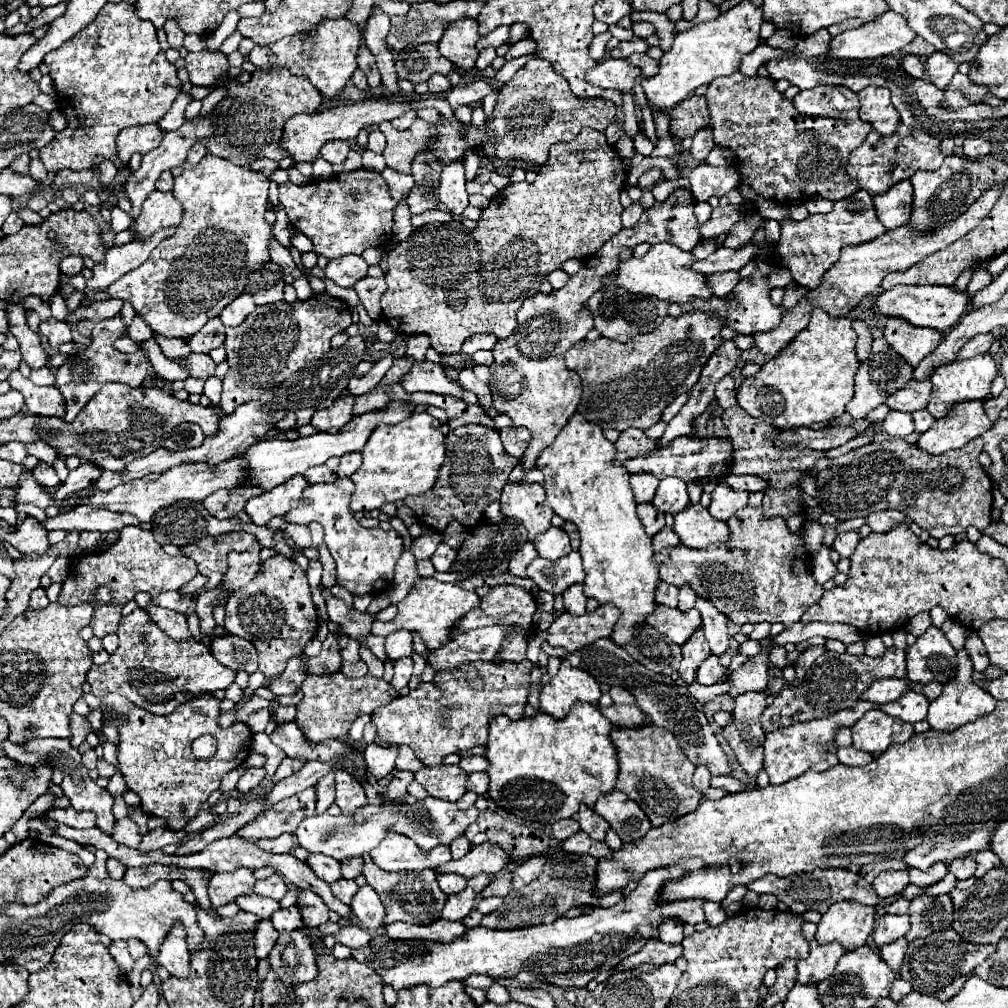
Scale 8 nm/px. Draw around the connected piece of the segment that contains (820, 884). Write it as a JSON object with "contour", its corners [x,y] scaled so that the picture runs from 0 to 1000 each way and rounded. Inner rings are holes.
{"contour":[[[810,862],[806,866],[792,866],[792,868],[782,868],[782,870],[760,868],[748,876],[744,876],[742,882],[750,884],[754,888],[756,886],[770,888],[790,908],[804,904],[804,902],[812,904],[812,906],[819,906],[821,900],[831,894],[849,894],[853,898],[865,898],[865,900],[873,896],[873,890],[869,890],[869,884],[865,882],[865,878],[855,868],[845,866],[841,862]]]}

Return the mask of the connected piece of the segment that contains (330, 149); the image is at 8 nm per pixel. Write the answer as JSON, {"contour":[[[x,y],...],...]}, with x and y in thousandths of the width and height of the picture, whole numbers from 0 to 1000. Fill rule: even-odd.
{"contour":[[[327,140],[317,148],[317,154],[325,160],[325,162],[341,162],[343,154],[345,154],[347,142],[345,140]]]}

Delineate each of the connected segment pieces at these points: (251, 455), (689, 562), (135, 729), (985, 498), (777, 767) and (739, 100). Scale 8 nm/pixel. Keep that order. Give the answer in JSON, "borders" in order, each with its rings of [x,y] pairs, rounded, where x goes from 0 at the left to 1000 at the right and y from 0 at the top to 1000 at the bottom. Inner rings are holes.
{"borders":[[[[389,400],[385,406],[349,414],[349,418],[345,418],[335,430],[312,430],[308,434],[296,434],[292,438],[284,438],[284,436],[262,436],[262,438],[256,438],[254,441],[250,441],[250,445],[244,445],[242,449],[234,451],[236,455],[242,455],[246,459],[246,469],[244,469],[244,477],[242,479],[256,481],[262,487],[268,487],[270,483],[286,477],[292,471],[302,471],[302,467],[306,463],[323,459],[327,453],[339,453],[345,447],[359,447],[359,443],[363,441],[365,434],[369,432],[369,428],[375,422],[379,422],[379,420],[383,420],[383,422],[397,420],[399,416],[403,416],[409,410],[409,406],[411,406],[411,402]]],[[[740,503],[722,515],[726,527],[724,539],[704,541],[700,545],[669,543],[649,551],[655,563],[655,574],[665,580],[687,580],[690,588],[704,594],[728,618],[778,618],[784,622],[796,608],[813,596],[817,584],[804,570],[804,551],[798,545],[796,531],[786,531],[776,513],[760,515],[756,503]]],[[[105,688],[99,691],[99,697],[103,715],[109,717],[111,707],[115,709],[113,715],[117,715],[117,755],[127,783],[139,791],[143,807],[163,811],[165,820],[171,824],[181,824],[187,814],[198,807],[198,799],[208,791],[208,787],[218,781],[220,769],[240,759],[248,747],[250,725],[242,717],[232,717],[226,723],[218,721],[220,693],[208,688],[190,691],[163,711],[131,699],[117,688]],[[198,727],[208,727],[216,733],[216,745],[210,753],[198,755],[190,749],[188,739],[194,731],[198,731]]],[[[972,434],[964,436],[954,445],[940,447],[935,451],[917,449],[915,445],[899,439],[897,436],[867,438],[863,441],[845,445],[843,449],[835,451],[835,453],[829,453],[821,465],[817,465],[810,471],[812,501],[819,509],[825,509],[833,517],[847,515],[847,513],[859,513],[859,511],[873,507],[873,505],[891,505],[901,513],[901,517],[911,519],[915,525],[919,525],[929,535],[937,533],[937,531],[956,529],[962,521],[976,525],[984,519],[984,515],[982,515],[984,477],[970,457],[972,449],[974,449],[974,436]]],[[[851,695],[845,703],[831,705],[817,713],[808,713],[800,717],[786,717],[782,721],[770,723],[766,727],[760,727],[758,735],[758,763],[764,769],[766,779],[776,779],[800,765],[817,765],[831,757],[829,753],[829,741],[827,741],[827,725],[831,721],[845,721],[859,705],[869,703],[869,697]]],[[[726,72],[726,76],[714,76],[706,80],[700,90],[700,100],[702,100],[706,126],[708,126],[708,142],[726,148],[732,156],[730,166],[736,172],[734,191],[738,193],[740,201],[746,201],[748,195],[782,201],[782,199],[798,199],[806,193],[831,199],[845,193],[851,188],[851,184],[841,176],[839,164],[841,164],[843,152],[857,142],[861,130],[865,128],[865,124],[861,124],[859,120],[816,118],[794,114],[786,99],[779,98],[777,92],[772,92],[768,88],[768,82],[764,76],[740,76],[736,72]]]]}

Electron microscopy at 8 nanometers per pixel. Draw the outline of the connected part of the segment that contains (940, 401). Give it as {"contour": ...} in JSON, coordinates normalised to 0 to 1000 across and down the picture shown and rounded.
{"contour":[[[972,350],[964,356],[958,358],[948,358],[942,362],[937,362],[933,366],[929,366],[929,370],[923,374],[925,378],[925,392],[923,392],[923,400],[921,400],[921,408],[925,410],[925,414],[935,416],[944,402],[950,402],[952,398],[966,398],[966,396],[976,396],[982,390],[982,380],[984,376],[990,372],[988,360],[980,350]]]}

